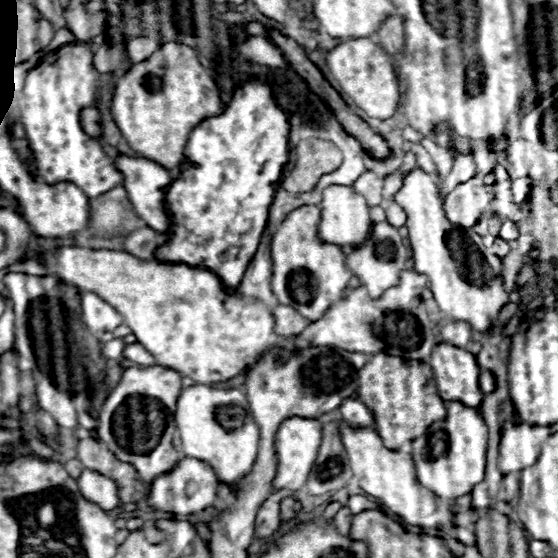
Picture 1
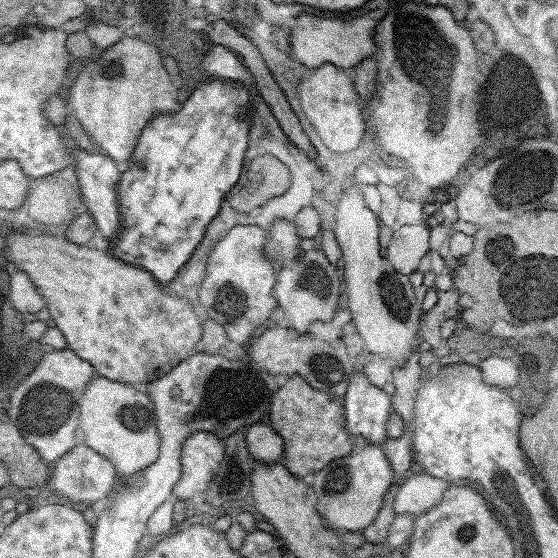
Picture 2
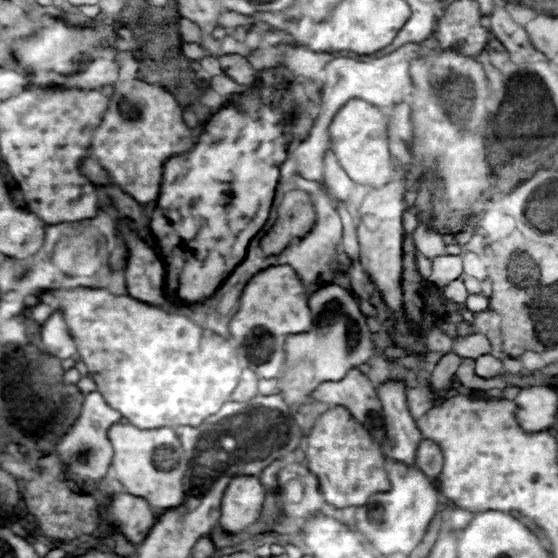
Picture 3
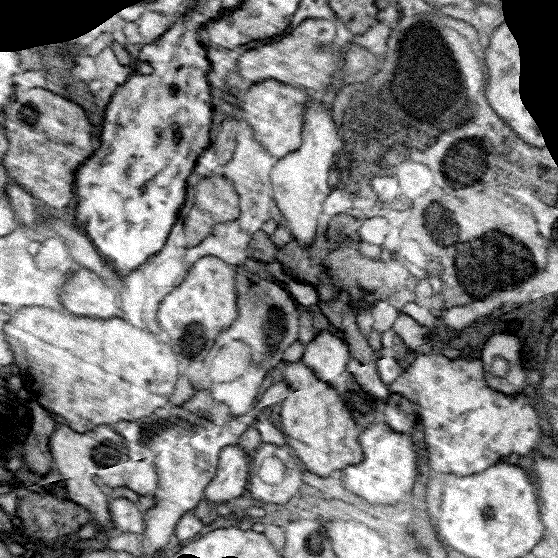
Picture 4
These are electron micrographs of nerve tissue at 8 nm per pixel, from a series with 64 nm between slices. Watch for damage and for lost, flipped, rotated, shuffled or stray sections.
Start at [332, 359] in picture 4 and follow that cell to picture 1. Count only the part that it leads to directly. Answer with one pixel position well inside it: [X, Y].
[457, 374]

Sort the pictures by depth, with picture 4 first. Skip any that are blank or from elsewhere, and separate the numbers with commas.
4, 3, 2, 1

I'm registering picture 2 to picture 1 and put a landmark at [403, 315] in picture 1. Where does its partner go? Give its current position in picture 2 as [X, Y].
[324, 347]

